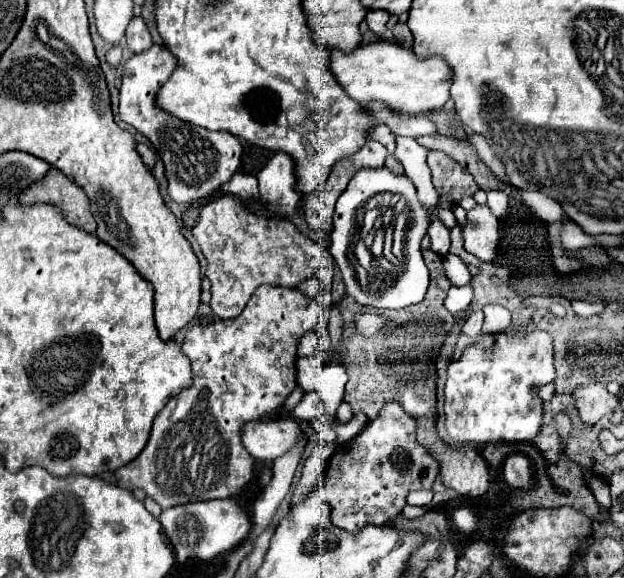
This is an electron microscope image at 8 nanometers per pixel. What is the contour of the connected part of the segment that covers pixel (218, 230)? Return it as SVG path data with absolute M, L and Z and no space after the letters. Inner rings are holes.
M223 195L207 203L199 215L199 221L193 227L193 235L201 245L201 251L207 259L207 277L211 281L211 309L221 319L233 319L241 315L245 303L253 295L259 285L281 285L281 287L297 287L299 281L317 275L319 267L327 263L325 251L307 235L303 235L291 221L279 217L259 217L251 213L243 201L235 195Z

